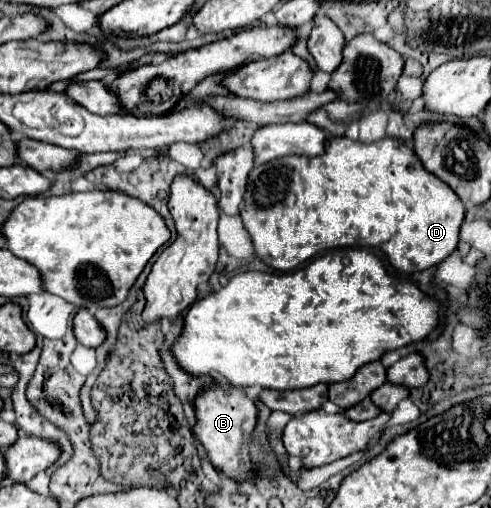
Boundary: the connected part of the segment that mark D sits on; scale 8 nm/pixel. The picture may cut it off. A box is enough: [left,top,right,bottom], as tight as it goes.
[241,138,465,274]

